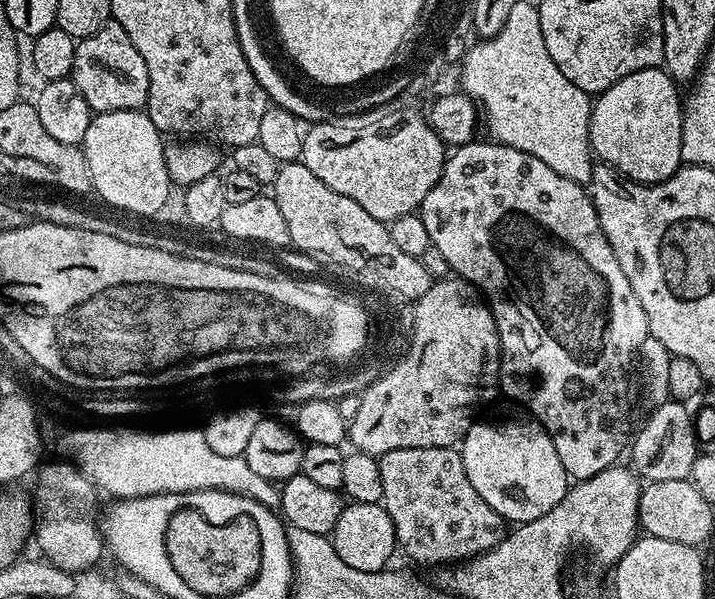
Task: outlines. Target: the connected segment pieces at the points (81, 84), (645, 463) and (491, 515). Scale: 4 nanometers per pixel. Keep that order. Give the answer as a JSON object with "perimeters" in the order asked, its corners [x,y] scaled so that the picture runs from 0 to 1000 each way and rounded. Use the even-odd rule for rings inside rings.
{"perimeters":[[[[161,37],[144,40],[131,50],[131,57],[108,72],[98,132],[134,190],[189,187],[200,182],[207,170],[210,130],[204,104],[199,104],[199,90],[193,90],[187,70],[182,70],[182,57],[176,57],[176,50]]],[[[936,664],[910,683],[912,689],[908,691],[906,703],[897,711],[895,723],[890,730],[885,726],[881,735],[881,775],[891,795],[906,805],[937,805],[966,796],[976,760],[976,736],[971,694],[965,681],[962,688],[962,679],[961,673]]],[[[636,746],[631,748],[558,748],[557,751],[545,751],[538,761],[530,763],[531,783],[534,785],[534,818],[537,820],[537,833],[534,836],[537,850],[545,858],[545,865],[551,871],[551,885],[554,886],[555,910],[576,935],[583,935],[587,942],[604,942],[603,945],[621,945],[628,938],[648,938],[659,935],[663,928],[671,928],[676,922],[683,922],[691,912],[697,912],[705,902],[708,893],[708,870],[705,863],[698,861],[680,836],[669,825],[669,818],[663,818],[663,811],[657,811],[657,798],[652,798],[652,778],[646,771],[642,753]]]]}

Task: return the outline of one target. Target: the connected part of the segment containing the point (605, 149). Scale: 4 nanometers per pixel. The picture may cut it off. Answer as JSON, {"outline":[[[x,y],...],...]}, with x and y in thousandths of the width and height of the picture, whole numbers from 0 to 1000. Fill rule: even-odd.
{"outline":[[[920,112],[899,114],[887,124],[876,124],[876,130],[859,137],[859,144],[853,144],[845,154],[838,155],[832,162],[828,177],[828,194],[822,200],[822,237],[832,265],[853,275],[867,292],[878,295],[880,301],[891,301],[894,307],[924,307],[926,302],[936,301],[954,274],[951,252],[954,250],[954,204],[957,202],[957,190],[954,185],[954,160],[945,155],[945,147],[948,147],[947,135],[941,134],[927,112]]]}

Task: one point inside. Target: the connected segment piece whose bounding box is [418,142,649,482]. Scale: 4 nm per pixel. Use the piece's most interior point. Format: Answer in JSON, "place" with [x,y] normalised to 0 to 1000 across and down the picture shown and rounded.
{"place":[741,399]}

